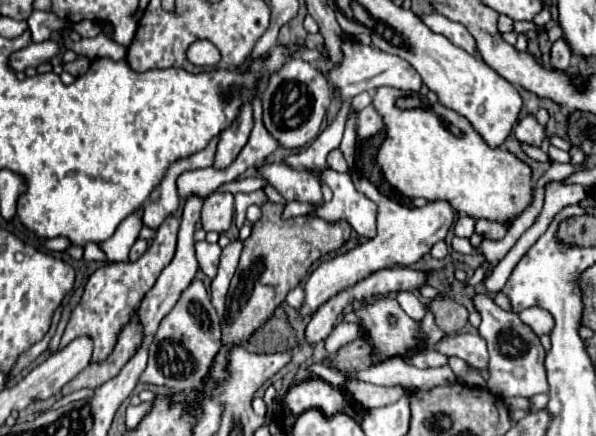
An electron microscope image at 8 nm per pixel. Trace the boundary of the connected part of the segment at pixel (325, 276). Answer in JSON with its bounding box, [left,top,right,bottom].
[299,174,455,316]

